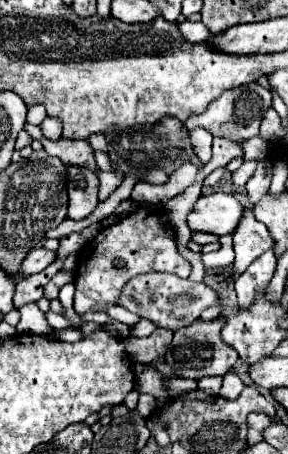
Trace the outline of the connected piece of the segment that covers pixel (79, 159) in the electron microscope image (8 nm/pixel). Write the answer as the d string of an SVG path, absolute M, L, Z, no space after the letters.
M26 125L26 131L30 133L32 139L38 139L50 155L56 155L58 159L64 159L66 165L86 167L86 169L90 169L98 175L98 167L96 167L96 161L94 161L94 149L90 147L90 143L86 139L82 139L82 141L68 141L68 139L50 141L42 135L40 127Z

